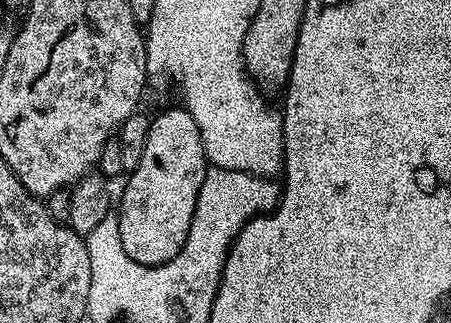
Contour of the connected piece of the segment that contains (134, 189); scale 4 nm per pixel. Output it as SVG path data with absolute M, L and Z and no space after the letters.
M176 106L162 115L152 116L143 157L139 157L139 165L128 176L129 184L121 195L121 211L119 210L117 215L119 237L123 241L123 249L127 249L127 257L148 267L157 267L161 263L171 261L183 249L187 233L191 229L199 189L203 185L207 170L199 125L195 125L195 117L191 117L191 113L185 110L184 106Z

